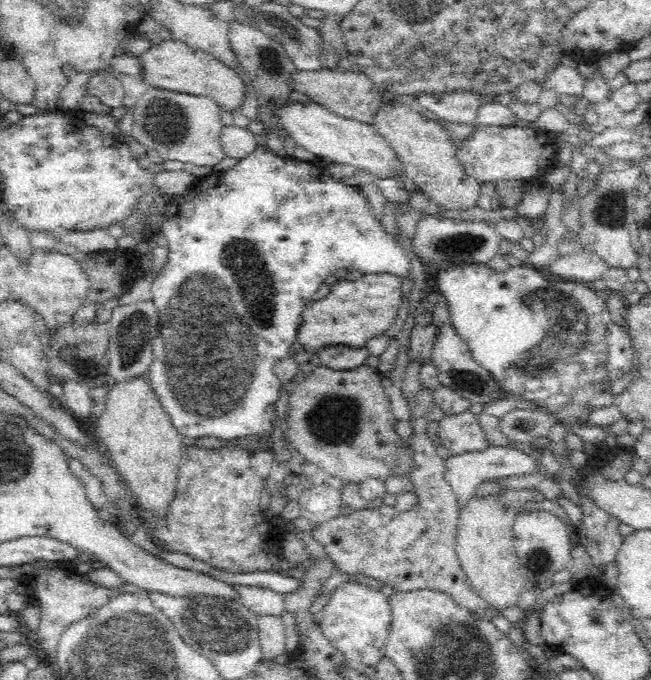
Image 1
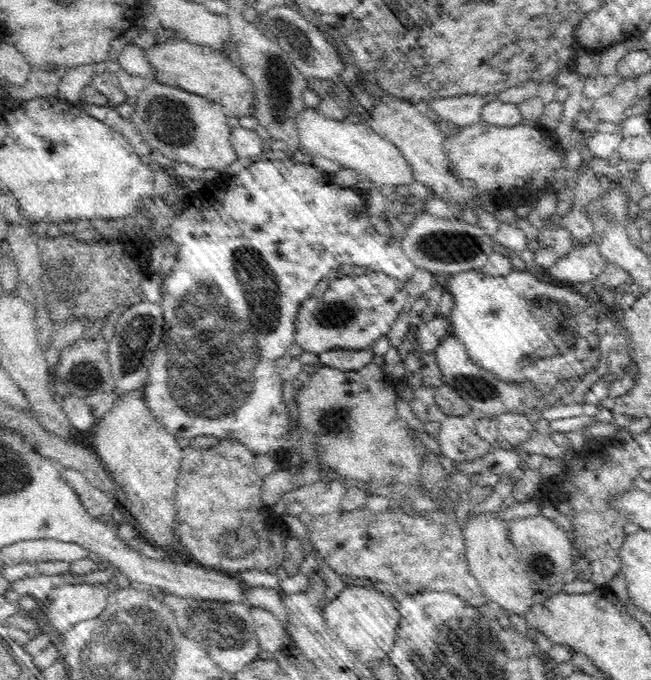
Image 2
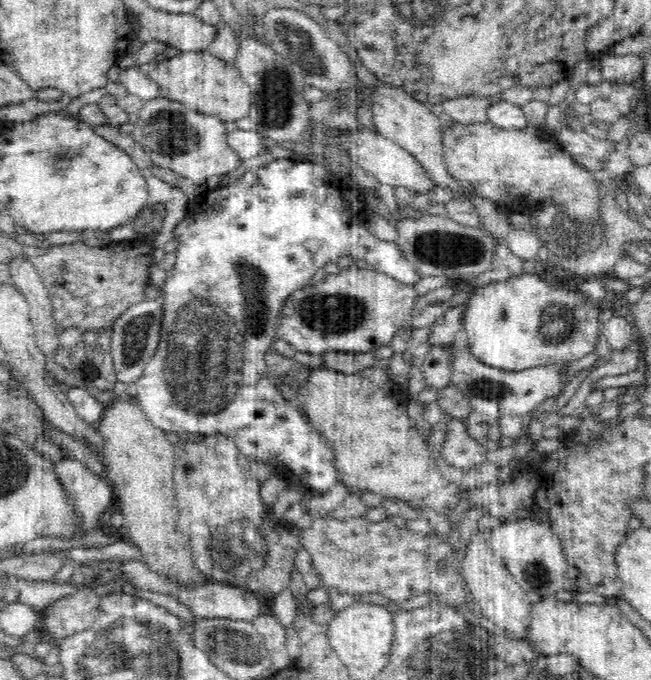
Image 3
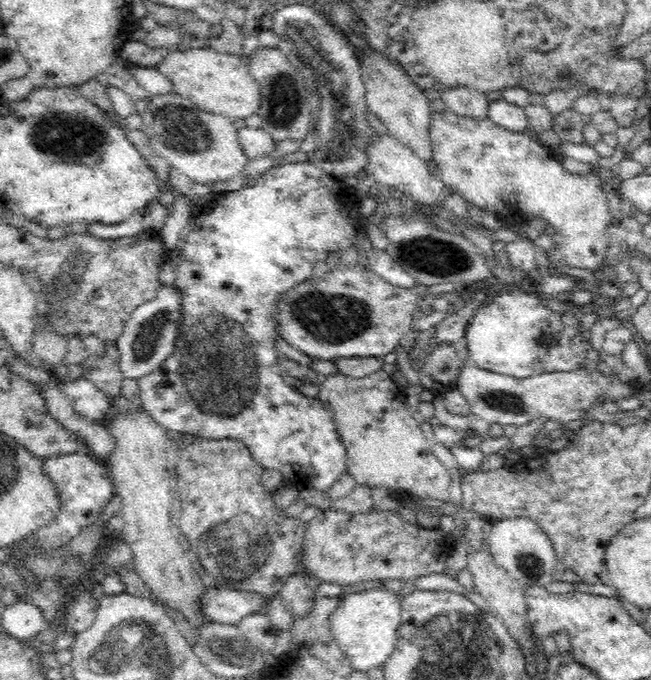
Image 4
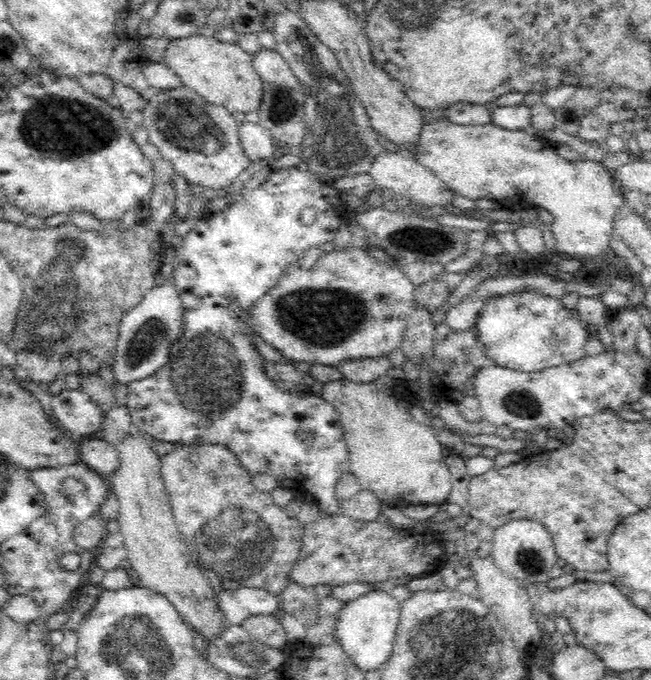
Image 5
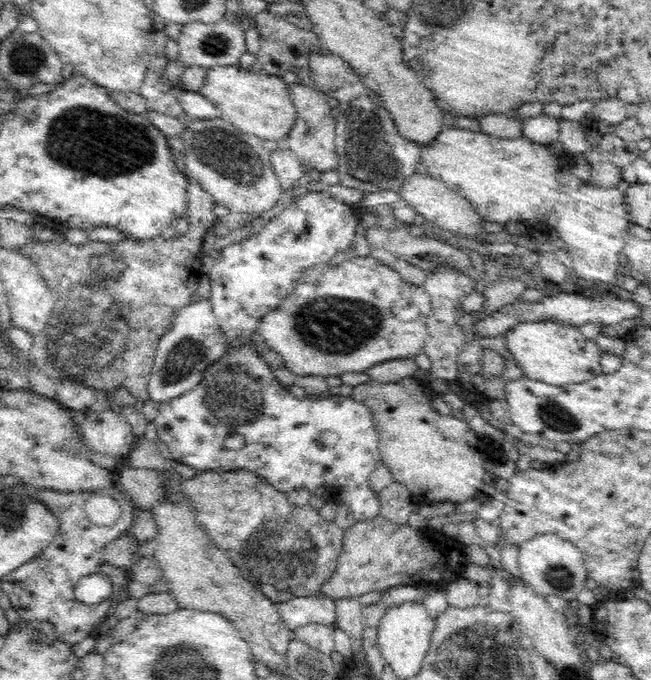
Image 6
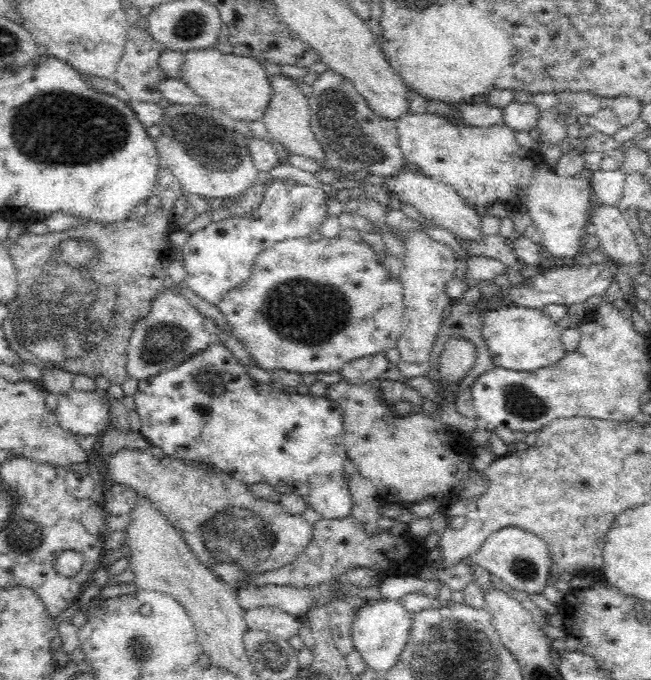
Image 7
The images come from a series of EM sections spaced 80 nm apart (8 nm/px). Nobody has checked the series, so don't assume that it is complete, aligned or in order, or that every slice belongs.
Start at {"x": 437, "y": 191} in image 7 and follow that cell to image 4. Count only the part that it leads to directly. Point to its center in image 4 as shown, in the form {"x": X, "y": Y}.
{"x": 392, "y": 164}

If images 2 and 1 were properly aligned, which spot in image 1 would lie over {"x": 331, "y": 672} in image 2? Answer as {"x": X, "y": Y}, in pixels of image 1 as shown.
{"x": 332, "y": 673}

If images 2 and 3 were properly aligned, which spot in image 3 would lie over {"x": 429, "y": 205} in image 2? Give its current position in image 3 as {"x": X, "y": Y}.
{"x": 437, "y": 207}

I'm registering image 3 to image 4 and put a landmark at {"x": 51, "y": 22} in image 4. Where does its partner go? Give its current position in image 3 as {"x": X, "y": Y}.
{"x": 51, "y": 44}

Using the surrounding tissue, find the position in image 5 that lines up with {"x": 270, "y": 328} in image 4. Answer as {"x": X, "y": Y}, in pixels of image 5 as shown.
{"x": 262, "y": 333}

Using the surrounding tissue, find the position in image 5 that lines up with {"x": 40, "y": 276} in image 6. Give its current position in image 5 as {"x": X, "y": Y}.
{"x": 6, "y": 259}

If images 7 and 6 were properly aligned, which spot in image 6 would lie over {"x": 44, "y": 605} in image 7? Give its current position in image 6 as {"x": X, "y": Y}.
{"x": 66, "y": 632}

